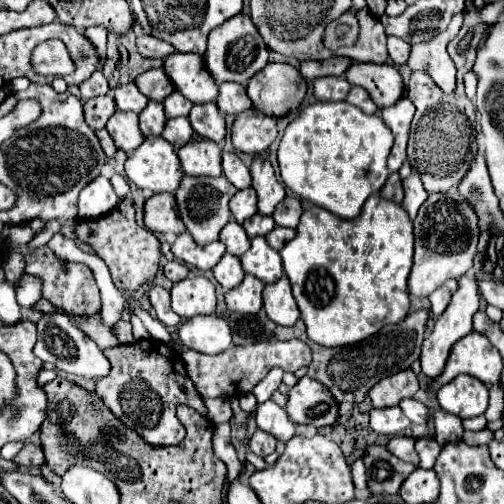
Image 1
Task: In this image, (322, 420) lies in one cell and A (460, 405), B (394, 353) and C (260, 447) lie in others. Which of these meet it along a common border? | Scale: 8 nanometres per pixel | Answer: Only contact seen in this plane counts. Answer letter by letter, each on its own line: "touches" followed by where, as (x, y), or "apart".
A: apart
B: touches (324, 386)
C: apart

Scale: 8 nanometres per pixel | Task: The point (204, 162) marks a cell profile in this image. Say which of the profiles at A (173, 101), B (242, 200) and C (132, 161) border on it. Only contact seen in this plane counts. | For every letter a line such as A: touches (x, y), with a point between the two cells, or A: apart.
A: apart
B: apart
C: touches (180, 162)

